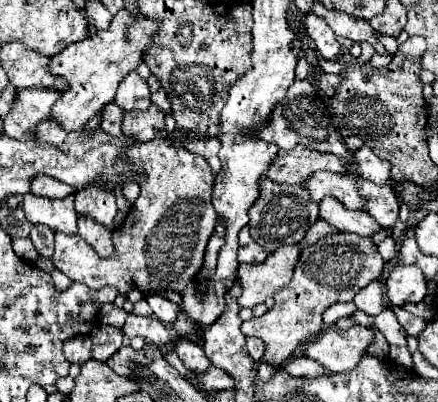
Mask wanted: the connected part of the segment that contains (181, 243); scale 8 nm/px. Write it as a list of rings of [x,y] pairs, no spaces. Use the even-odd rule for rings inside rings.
[[[155,137],[147,143],[135,143],[133,147],[129,147],[127,155],[133,161],[137,155],[137,167],[143,169],[147,179],[141,181],[139,185],[141,193],[137,201],[131,205],[125,221],[113,231],[115,257],[109,259],[109,267],[106,266],[108,258],[100,257],[79,234],[71,236],[61,232],[55,233],[53,264],[72,281],[85,283],[91,289],[101,289],[105,285],[111,285],[111,287],[117,287],[121,295],[127,295],[133,289],[141,293],[151,293],[151,291],[153,293],[169,293],[169,291],[181,293],[197,275],[203,263],[205,245],[217,223],[217,211],[211,205],[211,191],[213,191],[211,169],[207,161],[201,159],[199,155],[193,155],[187,149],[173,147],[161,137]]]

